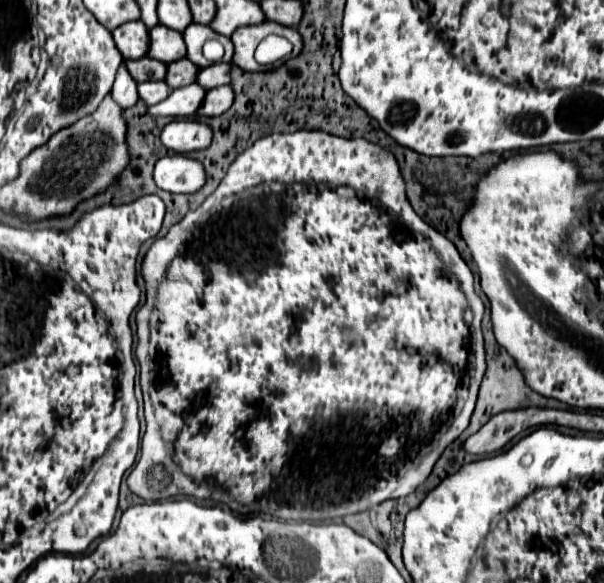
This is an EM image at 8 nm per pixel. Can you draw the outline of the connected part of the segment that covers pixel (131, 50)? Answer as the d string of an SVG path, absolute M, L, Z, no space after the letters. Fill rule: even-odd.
M142 21L124 23L112 35L124 59L140 59L148 53L148 27Z

